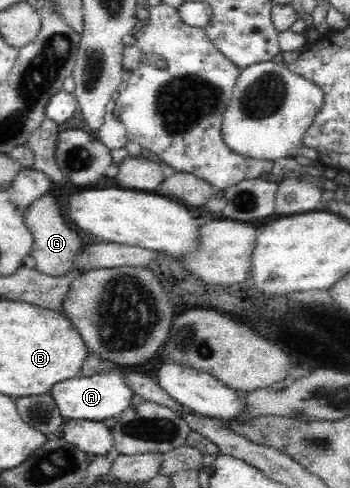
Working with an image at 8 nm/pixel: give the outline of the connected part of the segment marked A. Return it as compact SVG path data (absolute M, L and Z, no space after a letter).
M98 373L91 376L68 377L58 381L48 391L53 398L61 417L66 420L86 420L103 422L109 417L118 417L129 407L130 387L120 377L120 373Z

